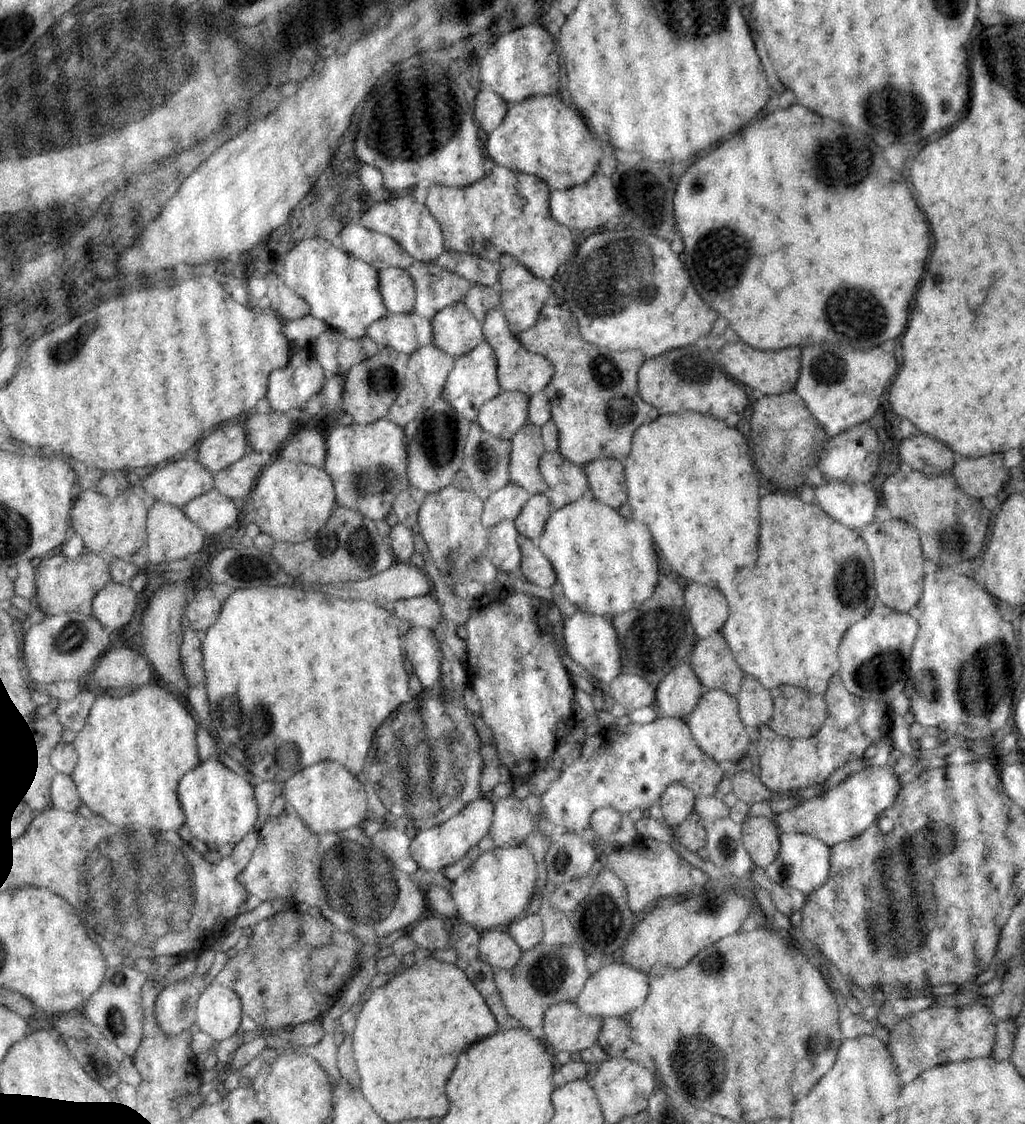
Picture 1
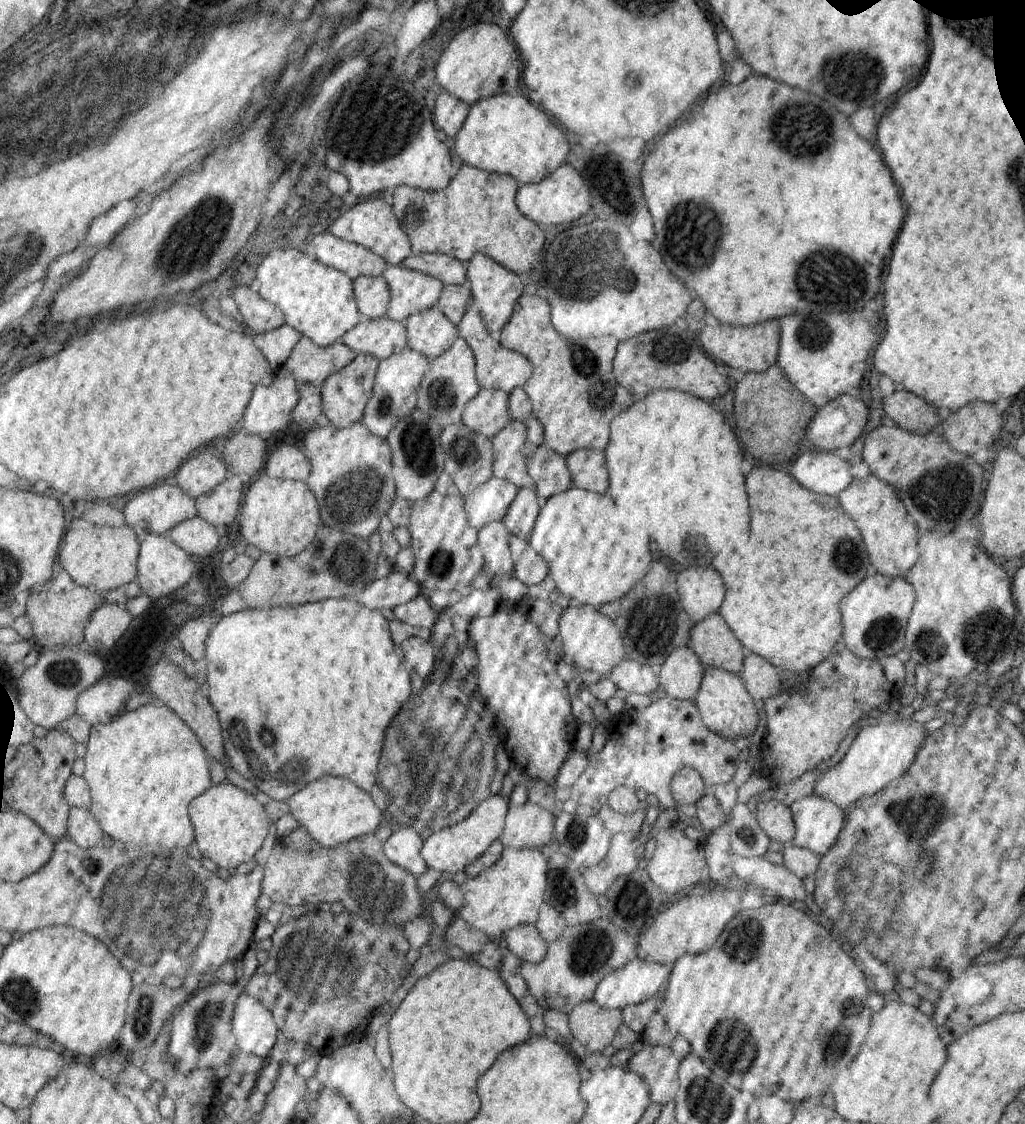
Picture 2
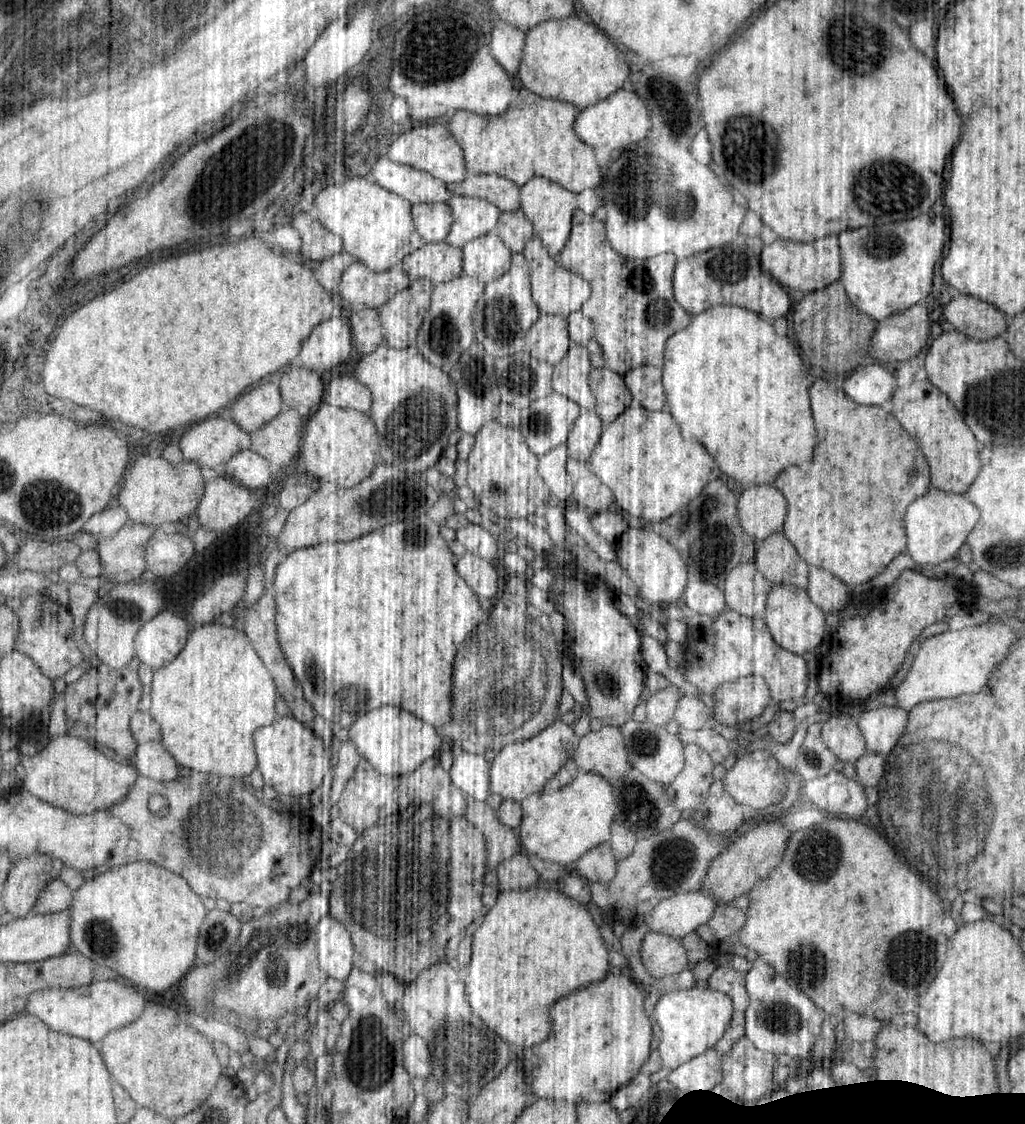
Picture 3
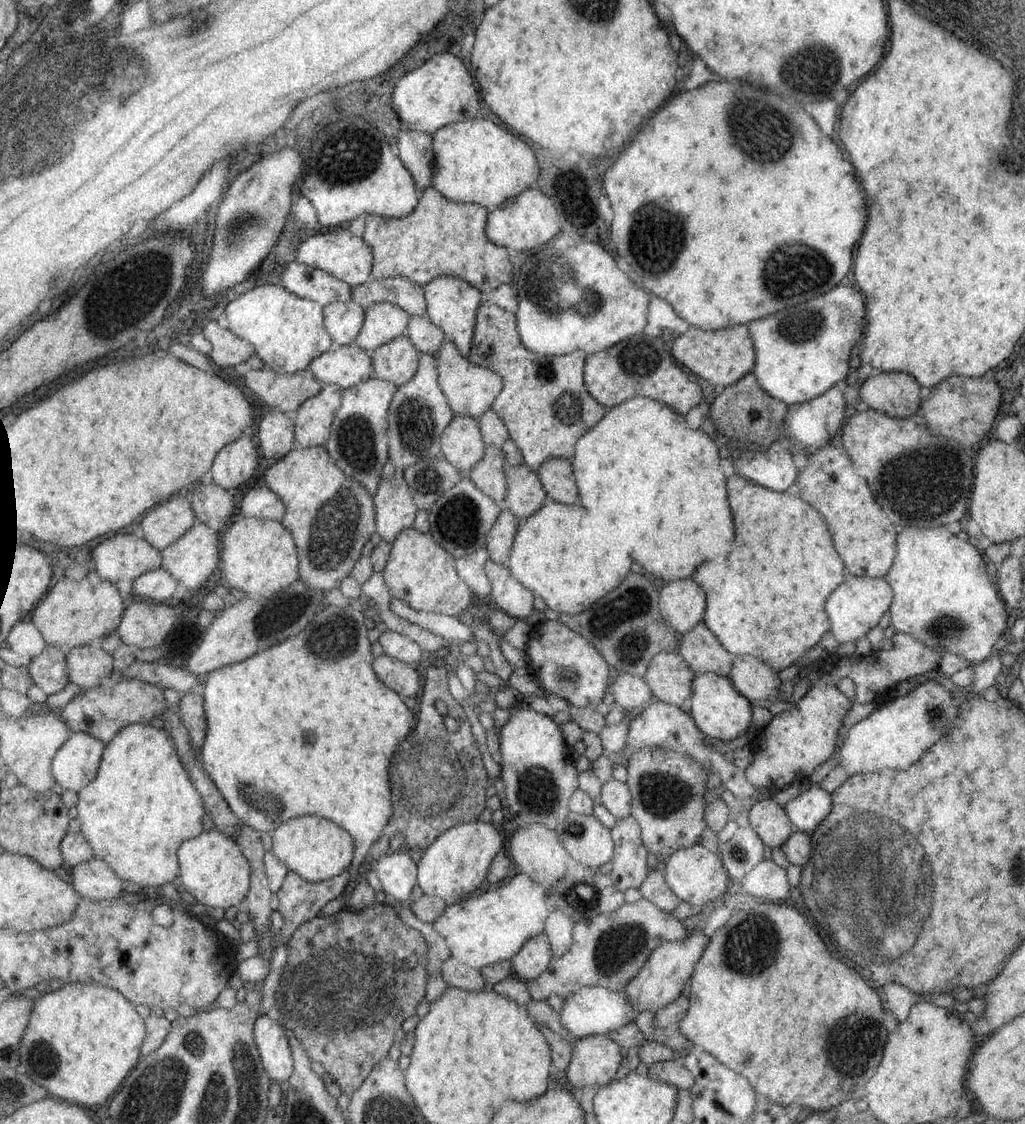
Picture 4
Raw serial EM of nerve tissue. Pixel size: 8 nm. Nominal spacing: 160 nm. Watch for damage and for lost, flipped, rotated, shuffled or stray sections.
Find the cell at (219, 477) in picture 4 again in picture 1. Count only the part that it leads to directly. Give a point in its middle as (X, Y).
(289, 390)

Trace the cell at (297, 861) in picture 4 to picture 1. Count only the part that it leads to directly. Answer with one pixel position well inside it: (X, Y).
(327, 798)

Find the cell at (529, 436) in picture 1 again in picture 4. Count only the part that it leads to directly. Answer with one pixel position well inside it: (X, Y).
(489, 475)

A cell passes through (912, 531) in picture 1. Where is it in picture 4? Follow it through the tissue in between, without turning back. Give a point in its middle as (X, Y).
(867, 542)

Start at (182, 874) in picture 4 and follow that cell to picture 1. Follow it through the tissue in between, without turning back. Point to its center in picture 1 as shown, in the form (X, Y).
(220, 807)

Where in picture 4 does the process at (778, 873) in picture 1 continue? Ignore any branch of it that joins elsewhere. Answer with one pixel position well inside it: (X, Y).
(805, 811)

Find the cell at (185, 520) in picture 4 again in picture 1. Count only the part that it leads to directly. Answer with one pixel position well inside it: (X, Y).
(221, 448)

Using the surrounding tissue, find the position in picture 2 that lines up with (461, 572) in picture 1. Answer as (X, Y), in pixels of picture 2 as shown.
(453, 569)

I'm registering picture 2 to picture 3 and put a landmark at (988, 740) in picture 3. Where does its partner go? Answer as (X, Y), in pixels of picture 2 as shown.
(920, 830)

